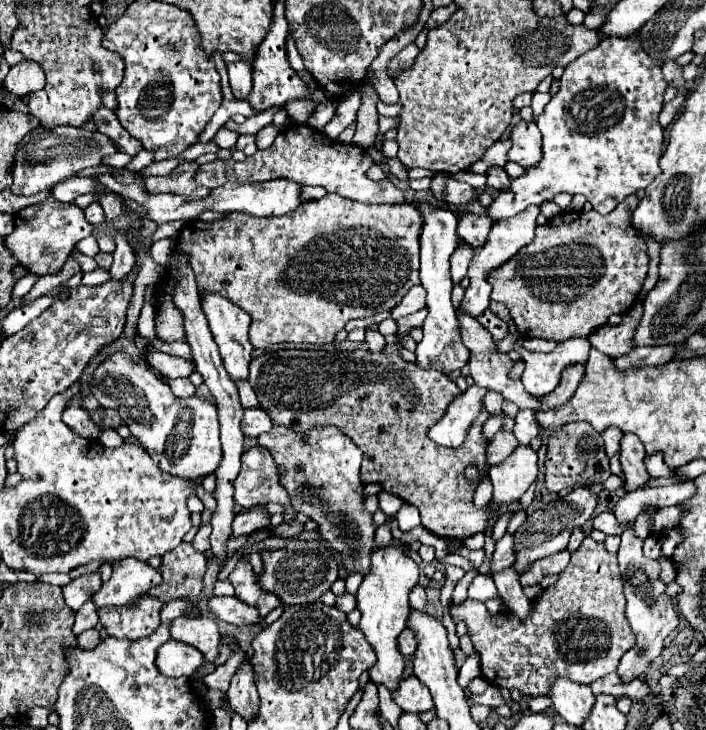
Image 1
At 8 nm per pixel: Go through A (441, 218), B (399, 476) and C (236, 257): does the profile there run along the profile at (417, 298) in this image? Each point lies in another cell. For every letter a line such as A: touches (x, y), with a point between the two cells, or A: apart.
A: touches (425, 294)
B: touches (410, 313)
C: touches (405, 295)

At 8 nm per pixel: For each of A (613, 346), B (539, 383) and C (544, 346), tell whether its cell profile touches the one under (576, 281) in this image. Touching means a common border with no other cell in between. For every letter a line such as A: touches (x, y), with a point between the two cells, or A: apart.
A: touches (597, 328)
B: touches (573, 336)
C: touches (541, 338)

